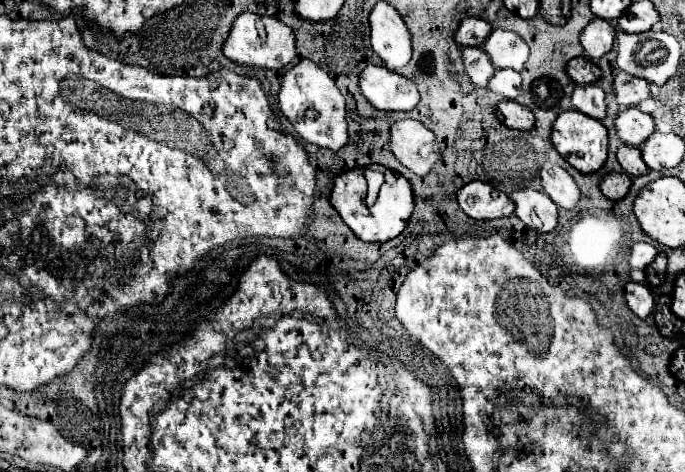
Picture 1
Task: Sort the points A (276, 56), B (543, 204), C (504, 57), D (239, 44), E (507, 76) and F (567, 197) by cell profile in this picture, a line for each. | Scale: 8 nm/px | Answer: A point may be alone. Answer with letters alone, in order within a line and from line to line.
A D
B
C
E
F

